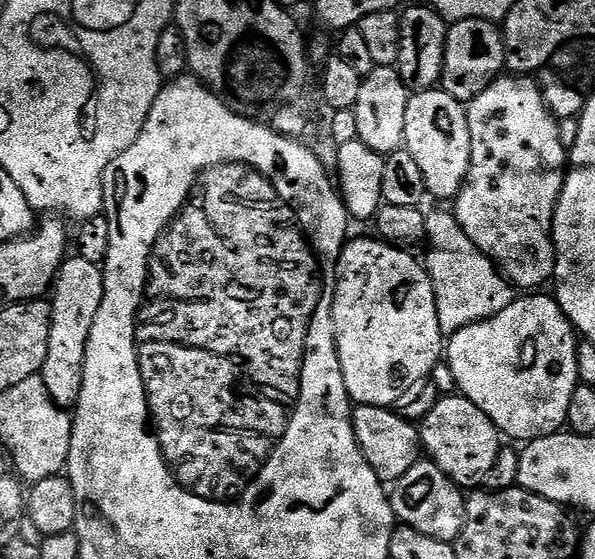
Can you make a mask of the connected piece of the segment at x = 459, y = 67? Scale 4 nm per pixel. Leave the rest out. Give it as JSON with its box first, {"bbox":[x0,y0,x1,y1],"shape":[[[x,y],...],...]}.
{"bbox":[440,20,505,102],"shape":[[[459,20],[448,25],[440,87],[451,98],[462,102],[474,100],[505,71],[505,37],[494,21]]]}

